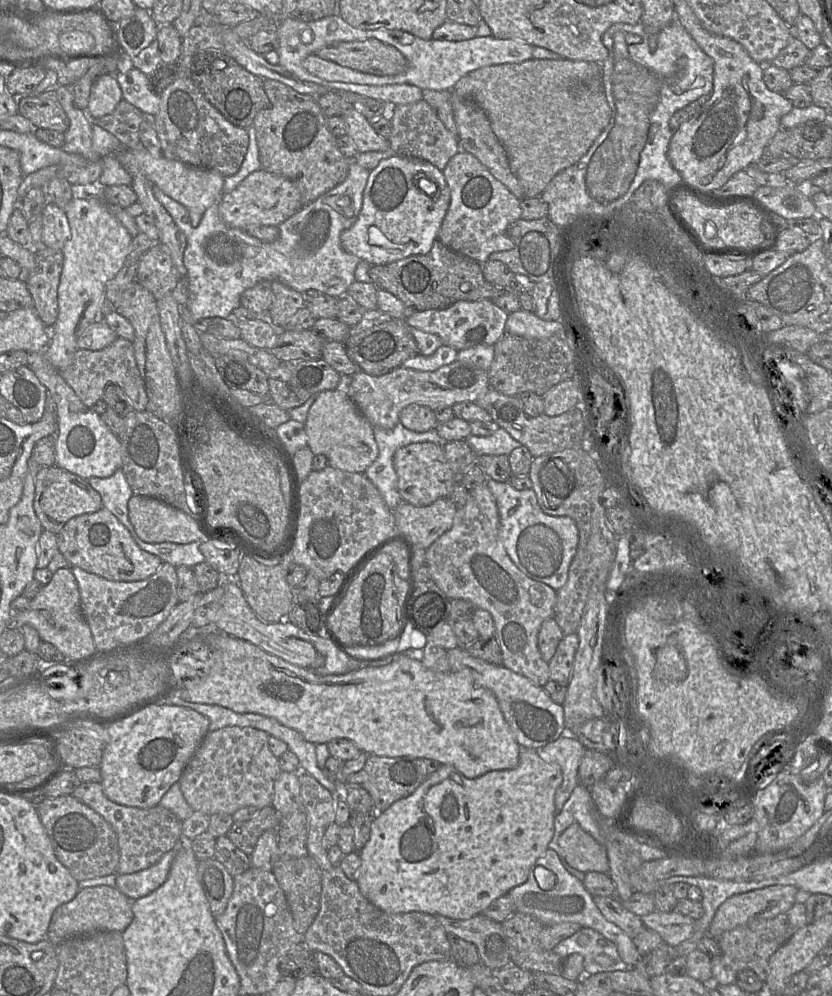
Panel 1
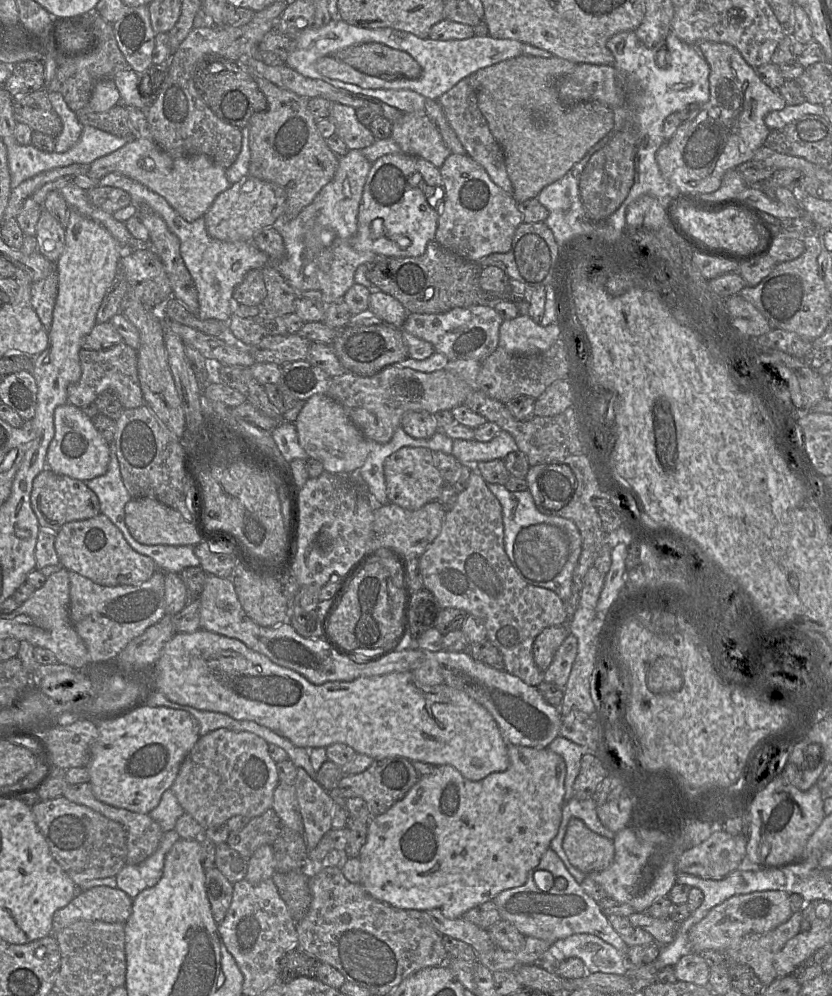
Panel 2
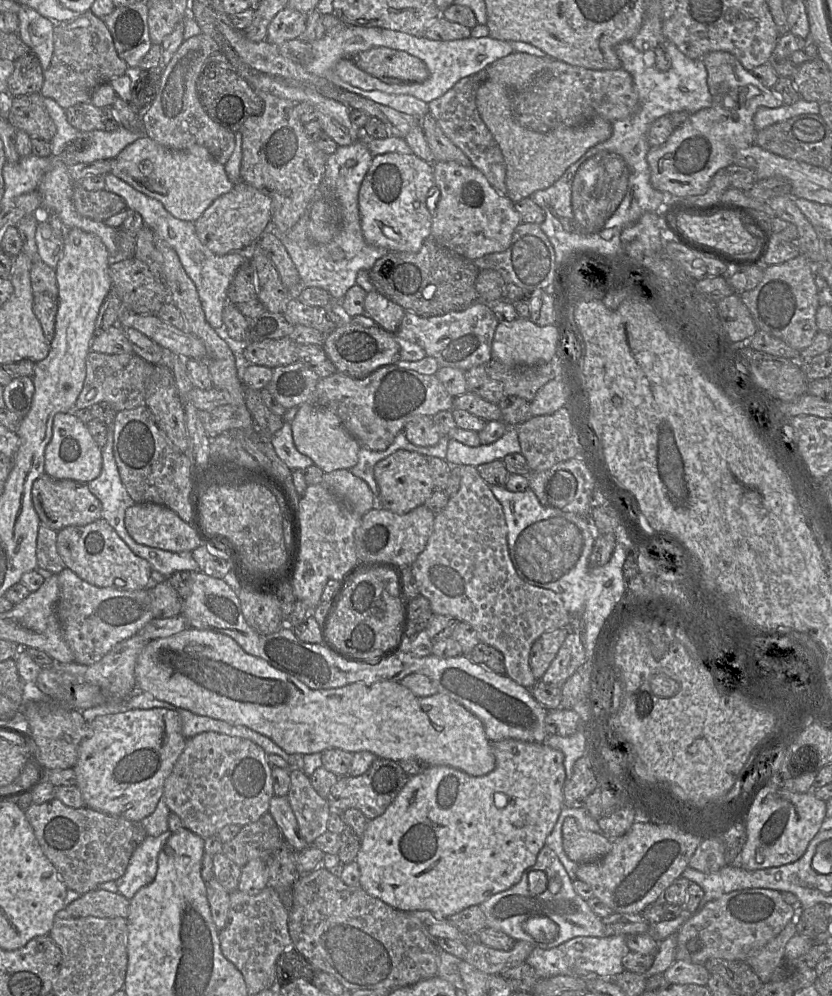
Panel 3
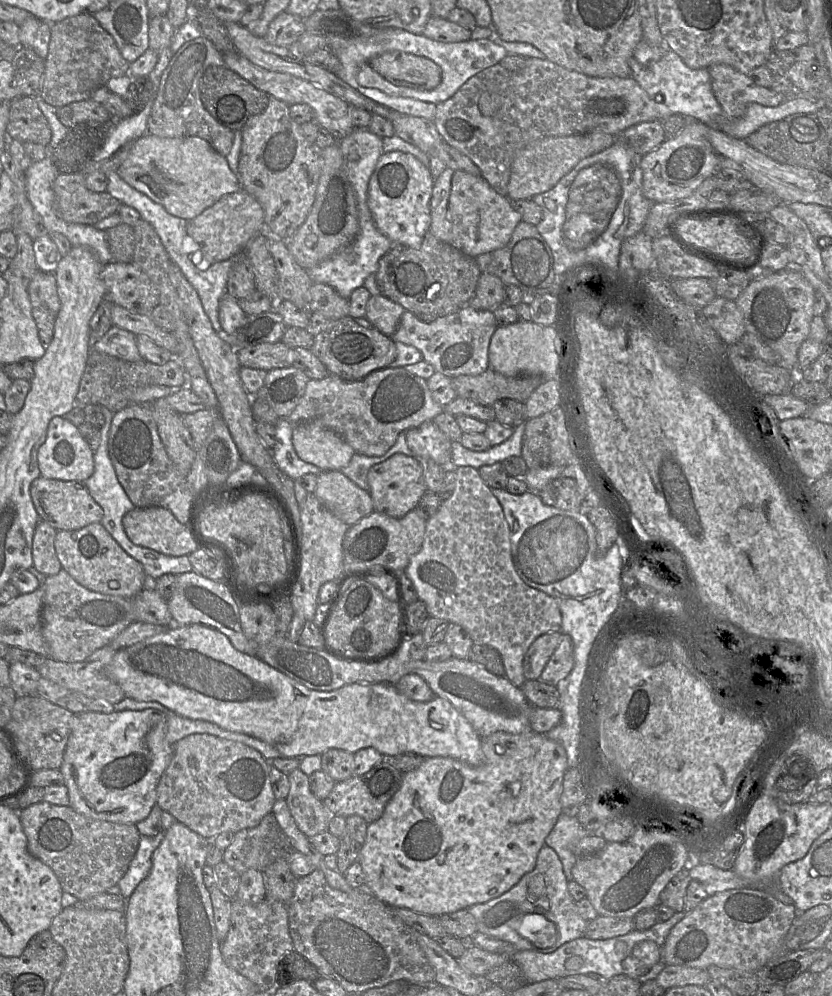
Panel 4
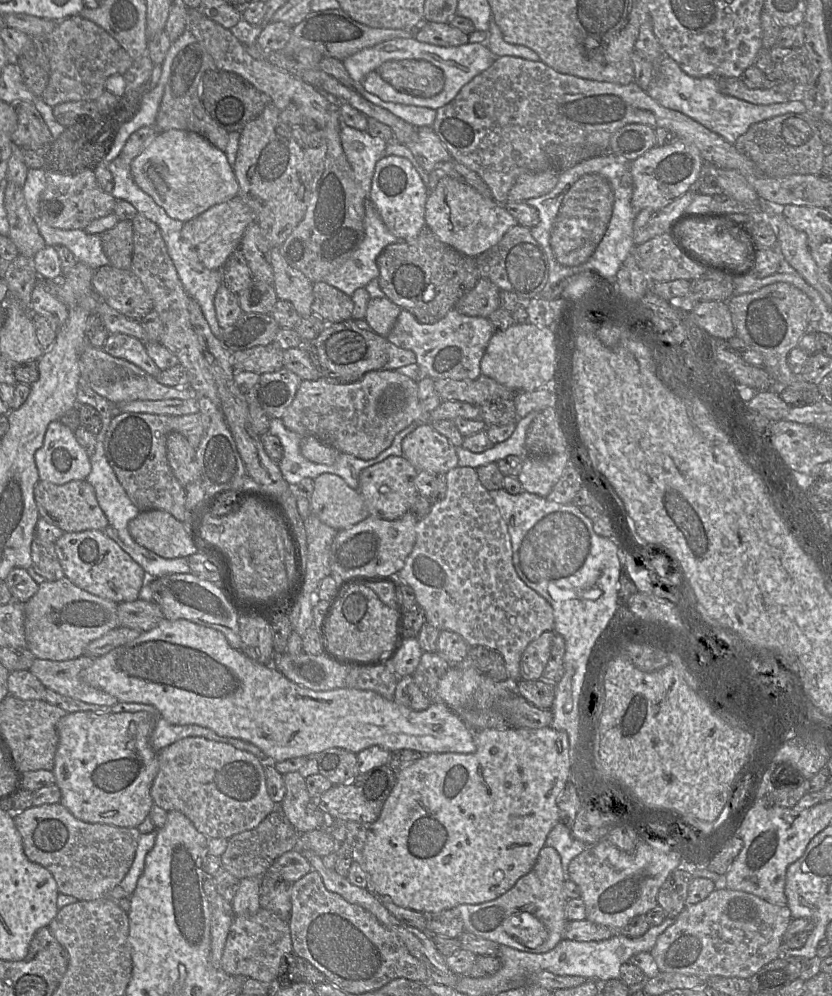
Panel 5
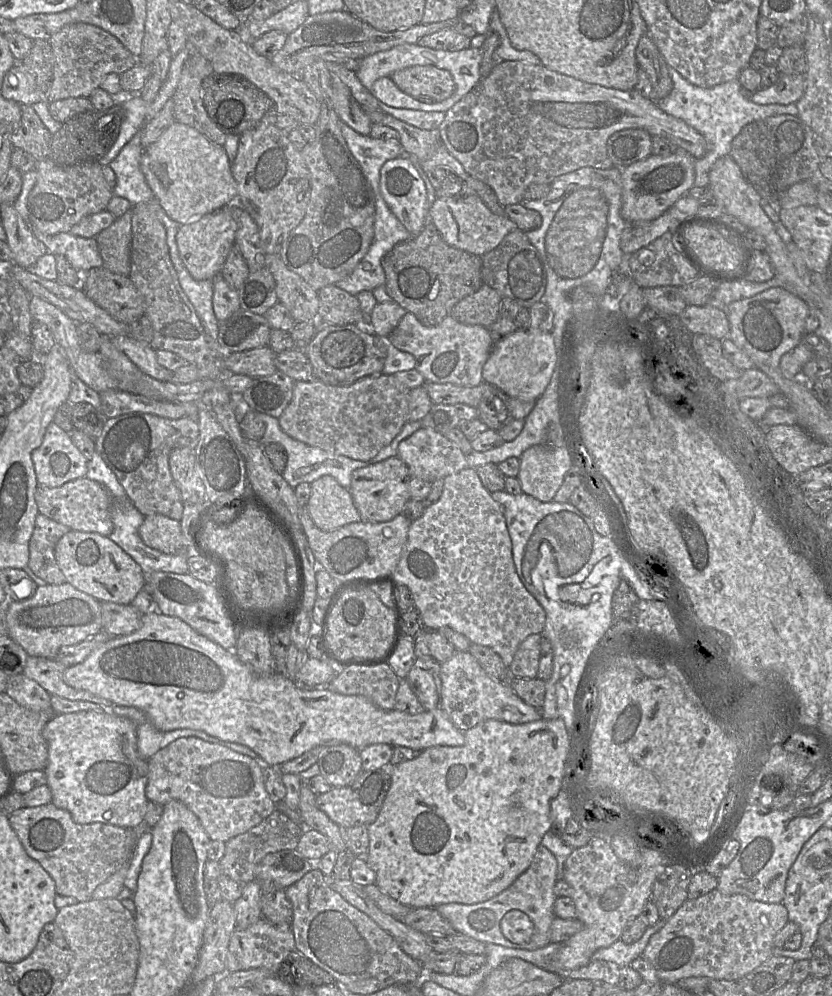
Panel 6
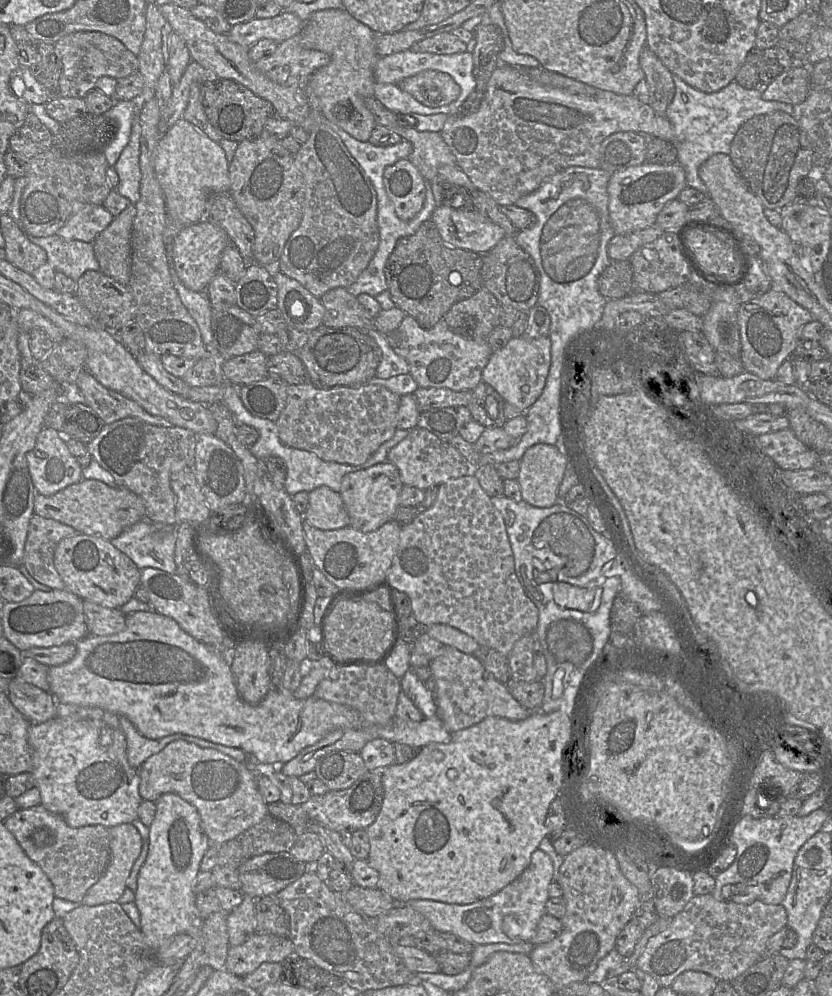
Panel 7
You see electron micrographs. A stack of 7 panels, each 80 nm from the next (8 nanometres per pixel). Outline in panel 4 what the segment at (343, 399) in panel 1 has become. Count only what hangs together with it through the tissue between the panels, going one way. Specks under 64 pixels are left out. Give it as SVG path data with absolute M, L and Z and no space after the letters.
M303 422L293 427L292 443L298 457L321 471L340 471L346 467L354 449L339 435L319 422Z

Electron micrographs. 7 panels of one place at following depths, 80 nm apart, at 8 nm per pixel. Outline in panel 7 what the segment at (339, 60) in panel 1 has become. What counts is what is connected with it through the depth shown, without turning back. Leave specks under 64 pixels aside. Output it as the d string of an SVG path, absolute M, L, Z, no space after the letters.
M424 70L401 80L398 87L421 104L436 108L448 105L460 95L460 86L445 72Z

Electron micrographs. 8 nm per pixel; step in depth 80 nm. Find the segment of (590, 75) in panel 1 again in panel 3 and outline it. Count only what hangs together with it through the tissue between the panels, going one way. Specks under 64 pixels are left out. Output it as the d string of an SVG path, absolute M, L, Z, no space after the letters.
M513 52L485 67L487 80L476 93L476 107L480 117L502 152L506 169L506 195L513 203L551 186L588 149L607 140L613 132L612 122L602 117L594 117L578 126L556 128L548 132L532 131L517 122L512 111L512 95L514 92L524 91L534 75L552 61L556 60L547 55L539 57Z

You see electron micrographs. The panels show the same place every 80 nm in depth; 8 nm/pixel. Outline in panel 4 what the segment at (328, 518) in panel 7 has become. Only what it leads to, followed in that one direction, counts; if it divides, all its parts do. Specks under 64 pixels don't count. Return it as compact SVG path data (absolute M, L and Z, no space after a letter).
M322 471L317 475L313 494L326 509L348 526L374 511L369 492L358 487L340 471Z

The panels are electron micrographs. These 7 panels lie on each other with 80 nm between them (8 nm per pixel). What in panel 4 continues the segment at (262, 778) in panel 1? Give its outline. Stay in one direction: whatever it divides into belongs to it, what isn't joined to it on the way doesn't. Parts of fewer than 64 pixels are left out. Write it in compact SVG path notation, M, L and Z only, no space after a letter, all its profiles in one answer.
M191 734L185 738L177 741L173 745L171 760L161 775L157 788L157 801L156 804L165 812L169 812L176 821L184 824L193 832L202 836L207 840L213 840L217 835L223 832L237 833L240 830L256 827L264 816L272 813L272 808L276 801L274 796L271 782L270 782L270 768L271 764L267 761L257 750L237 741L219 738L210 734Z

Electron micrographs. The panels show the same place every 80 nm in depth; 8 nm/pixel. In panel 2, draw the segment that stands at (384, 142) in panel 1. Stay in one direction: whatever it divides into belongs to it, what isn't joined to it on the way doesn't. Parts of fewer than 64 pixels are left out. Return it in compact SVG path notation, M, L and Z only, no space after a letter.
M332 103L328 118L349 150L362 150L376 141L371 130L358 121L356 109L351 106Z

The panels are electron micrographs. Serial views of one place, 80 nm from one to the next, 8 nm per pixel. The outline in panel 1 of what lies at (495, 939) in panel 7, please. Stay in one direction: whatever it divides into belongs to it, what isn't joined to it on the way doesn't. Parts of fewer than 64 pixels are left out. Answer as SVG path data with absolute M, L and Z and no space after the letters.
M550 848L530 868L527 881L512 888L508 894L515 904L516 913L531 915L544 926L573 922L578 923L582 928L597 931L616 945L621 959L630 967L634 967L642 957L633 939L603 916L583 882L566 869L560 856Z

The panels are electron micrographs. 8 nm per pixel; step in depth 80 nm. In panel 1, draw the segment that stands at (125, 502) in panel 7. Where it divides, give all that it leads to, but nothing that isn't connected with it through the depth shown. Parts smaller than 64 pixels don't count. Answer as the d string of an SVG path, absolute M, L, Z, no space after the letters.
M58 466L39 469L35 478L34 510L44 530L58 536L64 525L72 518L100 510L102 500L88 480Z

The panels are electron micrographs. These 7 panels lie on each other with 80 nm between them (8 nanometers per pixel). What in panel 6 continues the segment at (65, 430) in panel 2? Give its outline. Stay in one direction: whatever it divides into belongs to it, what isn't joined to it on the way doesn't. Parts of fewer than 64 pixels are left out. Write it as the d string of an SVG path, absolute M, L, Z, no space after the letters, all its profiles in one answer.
M53 421L48 425L41 445L33 450L38 486L55 488L86 477L88 460L73 444L69 433Z

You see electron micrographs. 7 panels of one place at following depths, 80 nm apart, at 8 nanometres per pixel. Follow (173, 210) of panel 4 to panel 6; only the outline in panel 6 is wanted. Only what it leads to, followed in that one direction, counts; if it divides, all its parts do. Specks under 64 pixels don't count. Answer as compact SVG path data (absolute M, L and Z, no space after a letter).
M173 122L154 143L146 147L140 168L154 198L166 215L179 225L236 202L237 185L223 146L185 124Z

